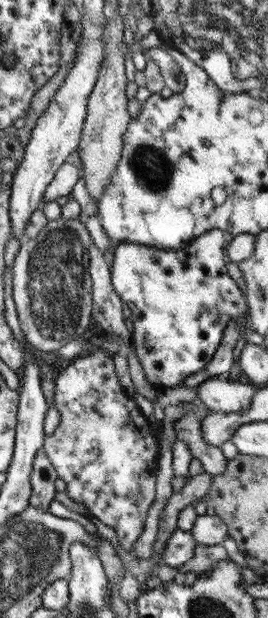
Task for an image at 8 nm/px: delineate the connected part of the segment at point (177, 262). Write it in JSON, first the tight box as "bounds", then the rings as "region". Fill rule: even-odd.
{"bounds":[112,229,246,386],"region":[[[211,229],[189,240],[180,250],[133,242],[120,243],[114,249],[112,286],[131,309],[131,342],[154,386],[184,385],[184,377],[210,363],[229,321],[245,319],[246,297],[227,271],[230,257],[226,247],[233,238],[221,229]]]}

